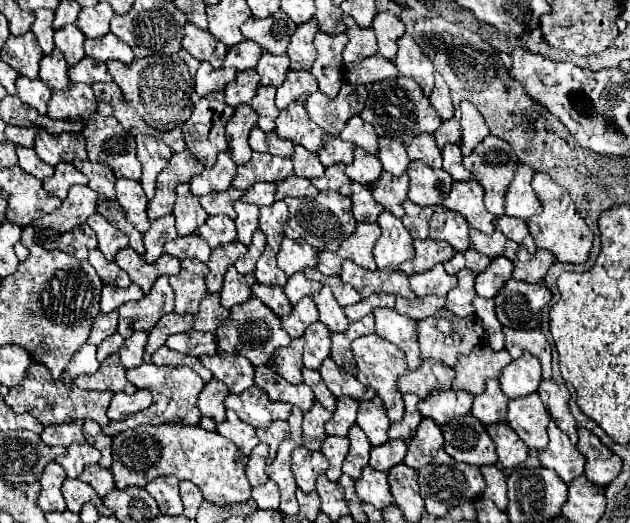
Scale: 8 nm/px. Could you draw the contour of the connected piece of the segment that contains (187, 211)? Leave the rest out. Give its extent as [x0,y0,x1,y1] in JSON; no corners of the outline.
[172,183,208,235]

